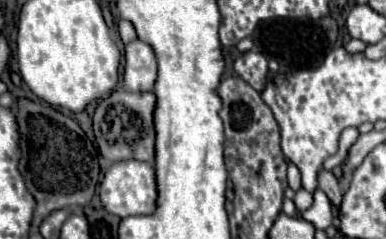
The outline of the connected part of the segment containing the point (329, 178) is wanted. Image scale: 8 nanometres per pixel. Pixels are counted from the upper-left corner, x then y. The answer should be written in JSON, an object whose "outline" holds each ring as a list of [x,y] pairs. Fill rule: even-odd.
{"outline":[[[320,169],[318,171],[318,187],[328,195],[328,199],[332,201],[332,205],[340,205],[342,201],[342,193],[340,193],[340,187],[338,187],[338,181],[336,177],[332,175],[332,171],[326,171],[326,169]]]}

